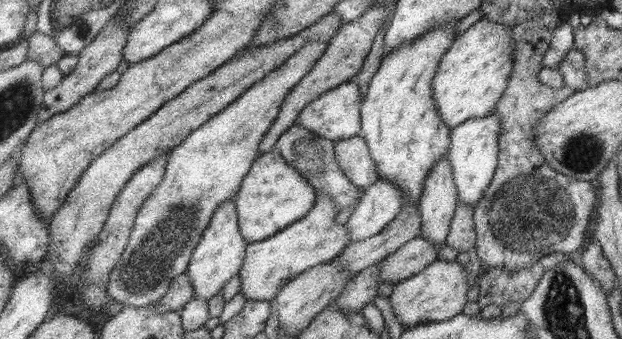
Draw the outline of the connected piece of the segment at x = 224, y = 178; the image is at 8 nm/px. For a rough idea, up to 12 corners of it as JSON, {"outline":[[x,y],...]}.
{"outline":[[327,42],[283,64],[170,149],[108,274],[140,308],[186,272],[234,200],[285,95]]}

